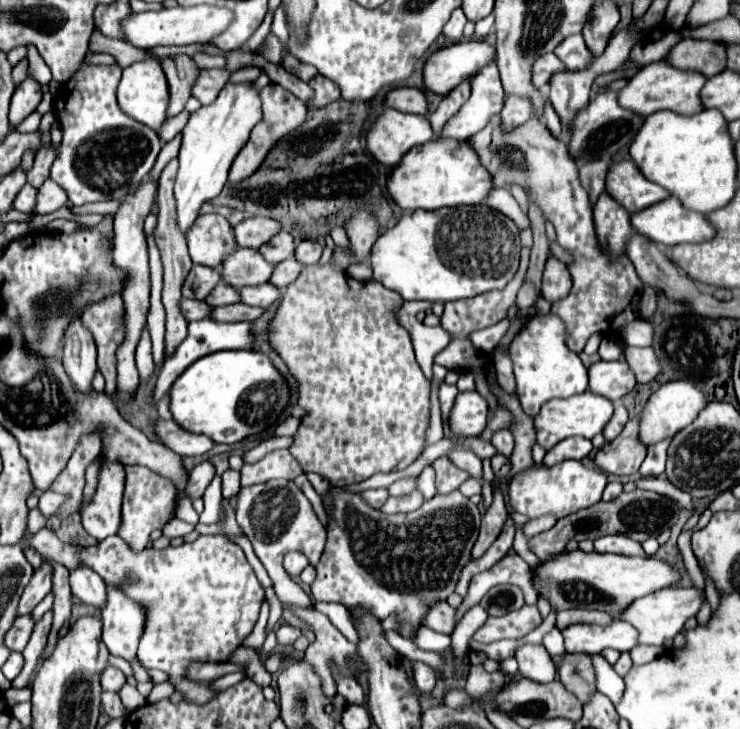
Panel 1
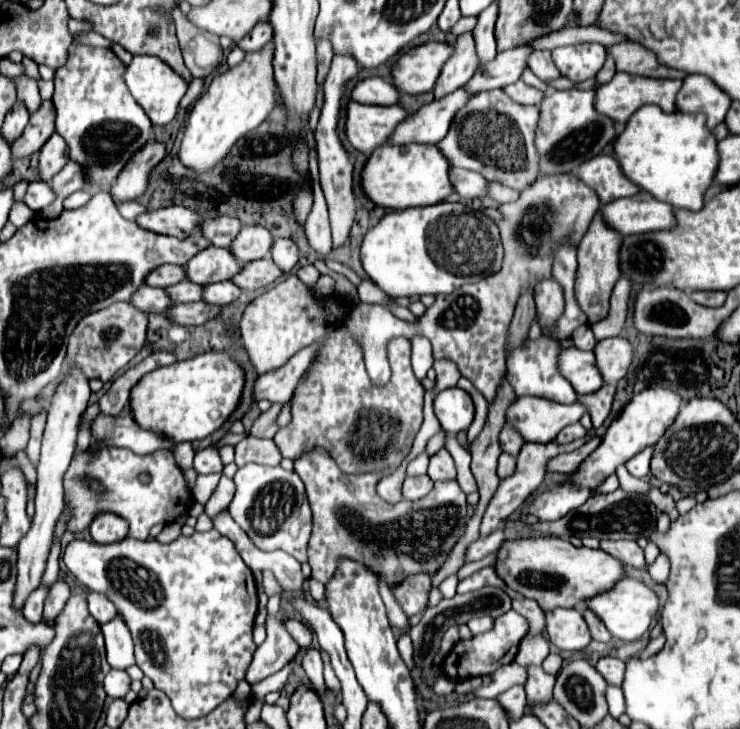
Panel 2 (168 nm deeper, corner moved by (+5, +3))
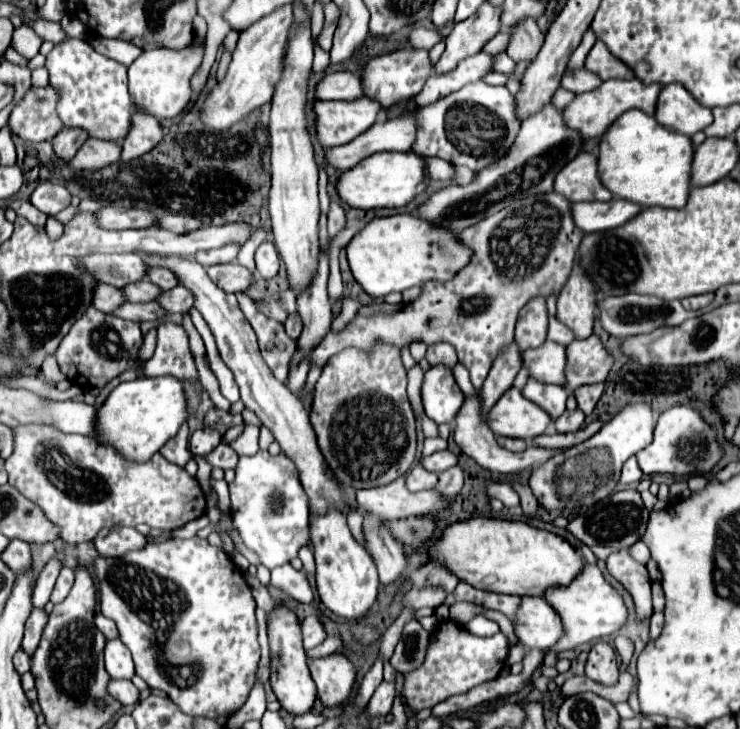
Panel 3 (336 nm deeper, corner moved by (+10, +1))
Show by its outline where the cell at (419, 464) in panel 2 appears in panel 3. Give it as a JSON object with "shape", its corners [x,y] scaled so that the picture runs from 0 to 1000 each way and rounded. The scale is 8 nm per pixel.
{"shape":[[[576,599],[573,613],[570,613],[570,630],[589,621],[589,619],[595,619],[595,616],[603,616],[603,610],[605,608],[600,602],[595,602],[595,599]]]}

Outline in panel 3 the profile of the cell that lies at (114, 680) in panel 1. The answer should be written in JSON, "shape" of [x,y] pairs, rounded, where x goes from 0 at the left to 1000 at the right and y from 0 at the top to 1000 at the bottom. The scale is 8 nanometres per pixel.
{"shape":[[[173,931],[146,934],[146,951],[159,959],[165,967],[181,967],[186,962],[186,945]]]}

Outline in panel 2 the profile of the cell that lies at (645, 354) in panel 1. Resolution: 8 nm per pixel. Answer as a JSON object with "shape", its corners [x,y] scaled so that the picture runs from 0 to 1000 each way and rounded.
{"shape":[[[845,462],[812,465],[807,468],[801,484],[807,506],[812,506],[812,517],[818,517],[818,525],[834,525],[842,520],[855,495],[855,476]]]}

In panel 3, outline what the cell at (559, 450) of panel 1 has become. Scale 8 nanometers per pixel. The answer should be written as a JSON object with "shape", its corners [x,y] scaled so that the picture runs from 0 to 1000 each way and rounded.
{"shape":[[[784,561],[778,564],[762,564],[762,569],[757,569],[751,578],[749,578],[749,591],[751,594],[773,594],[773,591],[781,591],[786,588],[789,583],[789,567]]]}

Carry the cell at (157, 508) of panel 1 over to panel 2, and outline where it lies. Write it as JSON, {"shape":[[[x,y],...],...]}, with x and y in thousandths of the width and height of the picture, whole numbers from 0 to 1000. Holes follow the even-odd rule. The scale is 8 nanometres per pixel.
{"shape":[[[131,616],[131,619],[104,619],[99,621],[99,632],[88,646],[88,701],[93,701],[93,712],[88,717],[88,728],[104,734],[123,720],[126,706],[134,704],[158,704],[174,715],[174,734],[182,739],[199,739],[201,726],[212,717],[226,720],[239,715],[250,706],[261,693],[258,671],[250,665],[247,649],[234,630],[234,621],[204,621],[204,624],[185,624],[174,616]],[[191,649],[201,652],[201,663],[191,663]]]}

